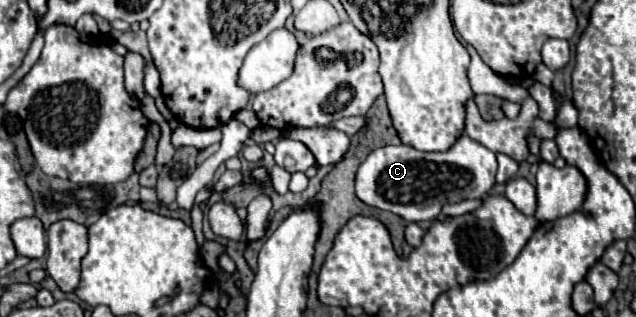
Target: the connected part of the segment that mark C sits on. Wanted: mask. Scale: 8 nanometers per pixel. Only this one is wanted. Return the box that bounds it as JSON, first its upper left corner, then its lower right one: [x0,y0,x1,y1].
[357,134,497,222]

